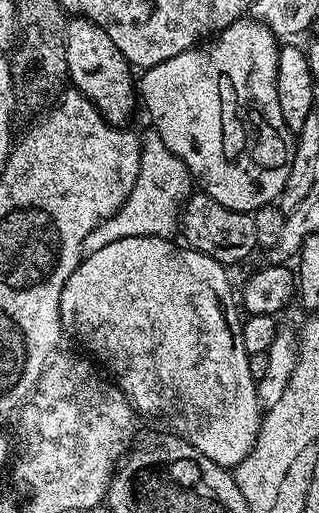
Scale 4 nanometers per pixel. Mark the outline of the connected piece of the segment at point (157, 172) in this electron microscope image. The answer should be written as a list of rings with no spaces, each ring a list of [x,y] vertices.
[[[152,129],[141,135],[141,160],[139,161],[139,177],[135,177],[135,185],[125,202],[110,219],[103,220],[85,239],[85,251],[103,249],[103,245],[111,245],[111,241],[119,241],[123,237],[139,237],[140,235],[172,236],[178,230],[183,204],[191,194],[195,180],[189,174],[187,165],[163,145],[163,137]]]

